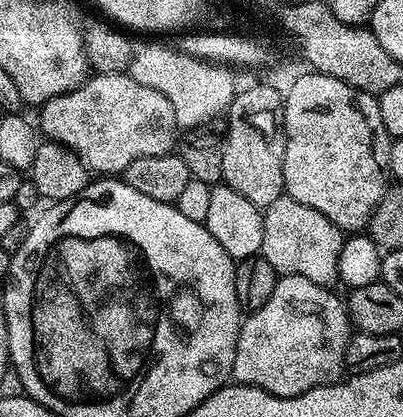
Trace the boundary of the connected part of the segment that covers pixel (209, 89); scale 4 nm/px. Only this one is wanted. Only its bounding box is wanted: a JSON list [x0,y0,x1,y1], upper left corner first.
[129,42,237,132]

